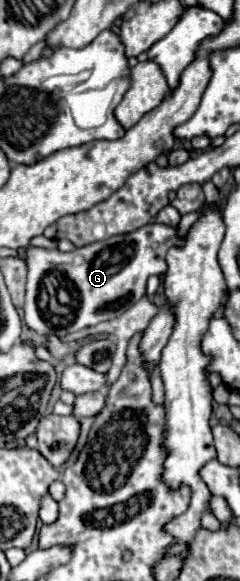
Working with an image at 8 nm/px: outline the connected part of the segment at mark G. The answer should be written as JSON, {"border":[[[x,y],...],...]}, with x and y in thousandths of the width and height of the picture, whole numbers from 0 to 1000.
{"border":[[[642,382],[583,396],[467,406],[433,417],[383,417],[300,434],[117,423],[100,437],[117,458],[100,523],[108,558],[175,578],[233,575],[258,582],[283,571],[508,544],[608,506],[608,482],[692,468],[683,444],[700,427],[758,420],[758,410],[733,406],[733,392]]]}

